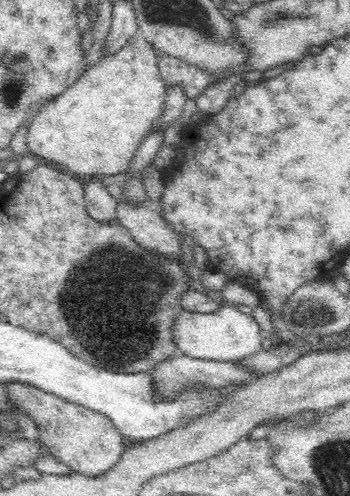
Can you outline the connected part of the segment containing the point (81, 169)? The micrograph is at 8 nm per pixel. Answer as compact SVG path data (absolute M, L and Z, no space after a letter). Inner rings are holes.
M139 32L116 54L106 55L82 74L66 92L47 101L29 126L26 141L28 154L60 164L68 172L83 176L114 176L128 170L140 144L160 122L167 90L158 65L155 48Z

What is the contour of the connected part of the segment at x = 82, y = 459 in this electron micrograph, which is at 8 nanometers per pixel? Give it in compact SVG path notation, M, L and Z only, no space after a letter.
M8 382L7 390L11 404L25 410L38 426L38 440L52 456L68 465L72 471L96 478L120 462L125 450L123 436L105 414L23 382Z

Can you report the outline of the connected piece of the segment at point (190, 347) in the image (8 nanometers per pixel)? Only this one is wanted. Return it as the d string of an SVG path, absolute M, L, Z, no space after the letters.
M223 303L220 310L212 313L197 313L183 309L174 320L172 335L179 354L209 361L235 362L254 356L263 349L258 322L250 313L240 311L239 306L235 308L227 303Z

